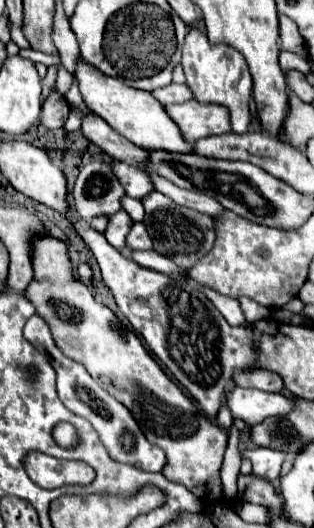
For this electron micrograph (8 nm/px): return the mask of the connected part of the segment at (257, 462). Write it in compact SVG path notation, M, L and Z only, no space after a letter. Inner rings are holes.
M256 447L256 449L240 451L240 457L252 461L252 471L254 471L256 477L268 479L268 481L276 481L280 477L286 453L274 451L274 449L266 449L266 447Z

